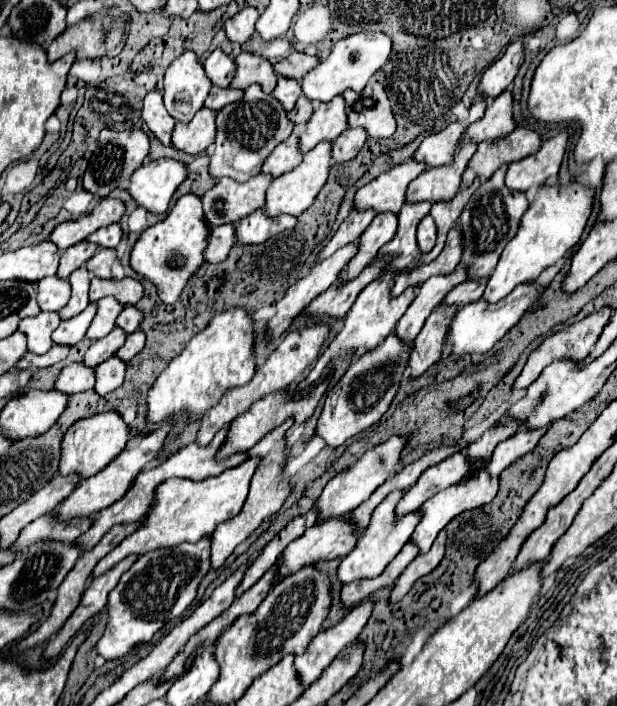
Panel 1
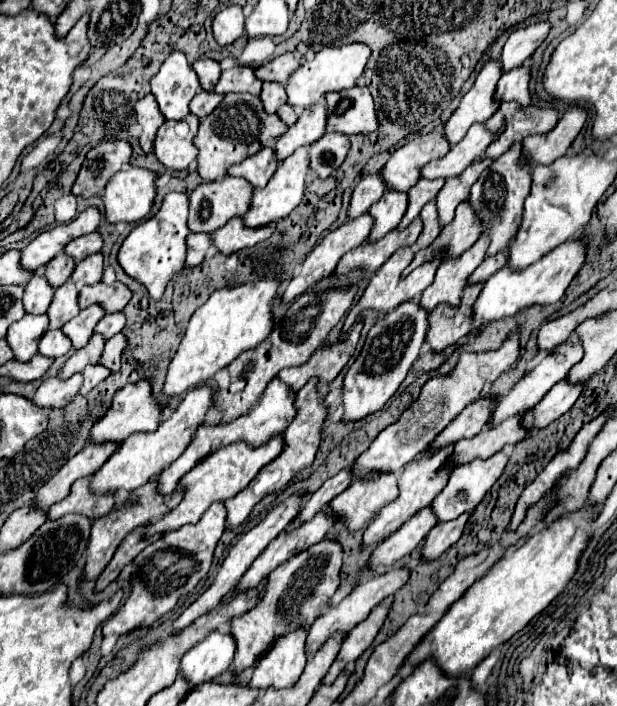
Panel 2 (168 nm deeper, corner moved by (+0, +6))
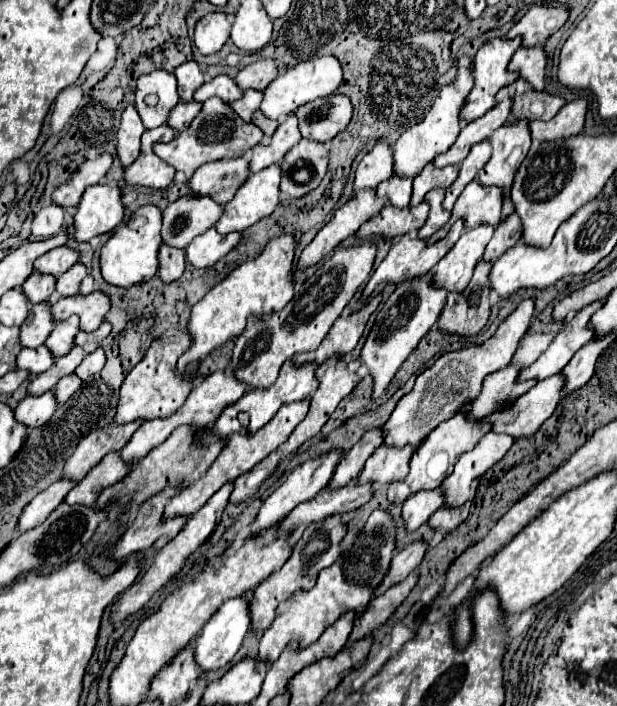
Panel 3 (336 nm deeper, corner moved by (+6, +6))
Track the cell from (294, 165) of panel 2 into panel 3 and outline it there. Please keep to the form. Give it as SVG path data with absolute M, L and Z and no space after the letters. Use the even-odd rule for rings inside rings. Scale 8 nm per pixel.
M280 164L252 174L250 180L246 180L246 184L238 190L238 196L224 206L224 214L216 224L218 232L244 232L252 224L270 216L280 204L280 180Z

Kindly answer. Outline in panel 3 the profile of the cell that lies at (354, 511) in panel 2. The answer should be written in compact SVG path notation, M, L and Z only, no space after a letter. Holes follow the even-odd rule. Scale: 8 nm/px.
M382 444L366 462L358 484L392 484L408 476L412 448L390 448Z

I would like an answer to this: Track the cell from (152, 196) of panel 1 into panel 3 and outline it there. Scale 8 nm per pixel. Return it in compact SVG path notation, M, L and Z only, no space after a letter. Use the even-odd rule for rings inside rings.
M106 180L86 188L78 212L74 216L74 238L88 242L90 238L112 232L124 222L122 190L116 180Z

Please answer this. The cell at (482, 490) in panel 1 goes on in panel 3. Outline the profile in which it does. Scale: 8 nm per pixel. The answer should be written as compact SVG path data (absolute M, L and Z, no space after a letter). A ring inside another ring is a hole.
M488 432L470 452L466 452L454 466L454 472L450 476L446 476L446 480L440 484L442 492L444 492L444 506L446 508L458 508L462 506L468 498L470 498L470 486L474 480L480 480L498 460L502 460L502 456L510 450L514 438L512 436L502 436L502 434L494 434Z

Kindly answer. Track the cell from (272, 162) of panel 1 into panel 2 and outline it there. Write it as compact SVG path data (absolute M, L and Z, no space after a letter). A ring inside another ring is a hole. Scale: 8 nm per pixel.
M264 148L256 156L250 156L248 160L228 168L228 176L240 176L248 180L252 188L264 188L270 176L274 174L276 166L278 166L278 160L274 158L274 150Z

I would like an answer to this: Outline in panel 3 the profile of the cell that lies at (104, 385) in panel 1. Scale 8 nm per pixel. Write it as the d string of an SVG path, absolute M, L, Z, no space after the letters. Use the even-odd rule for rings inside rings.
M70 374L70 376L64 376L58 384L56 384L56 390L54 390L54 394L56 394L56 400L62 404L62 402L66 402L78 388L82 386L82 380L76 376L76 374Z

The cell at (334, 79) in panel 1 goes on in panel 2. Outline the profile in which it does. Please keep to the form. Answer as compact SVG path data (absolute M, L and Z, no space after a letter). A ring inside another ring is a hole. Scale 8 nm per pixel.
M346 44L346 46L326 46L320 52L316 52L316 56L312 60L306 60L300 64L300 68L296 68L292 72L292 76L288 78L286 84L286 94L288 94L288 104L292 108L308 108L312 104L316 104L324 94L328 92L340 92L340 90L348 90L352 86L356 86L356 80L362 76L364 66L370 58L370 48L366 44Z

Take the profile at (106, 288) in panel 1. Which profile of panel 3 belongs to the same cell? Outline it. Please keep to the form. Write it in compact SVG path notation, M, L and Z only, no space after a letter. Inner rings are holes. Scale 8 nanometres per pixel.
M104 292L92 294L76 294L76 296L62 296L54 302L54 320L66 320L72 314L80 316L80 328L86 332L94 332L110 310L110 296Z

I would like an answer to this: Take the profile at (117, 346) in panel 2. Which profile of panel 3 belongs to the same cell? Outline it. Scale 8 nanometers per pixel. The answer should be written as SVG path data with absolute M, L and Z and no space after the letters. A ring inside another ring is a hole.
M98 348L98 350L94 350L92 354L88 354L86 360L82 360L82 364L80 364L74 372L76 372L82 380L86 380L88 376L100 372L100 370L104 368L104 362L106 362L106 354L104 354L102 348Z

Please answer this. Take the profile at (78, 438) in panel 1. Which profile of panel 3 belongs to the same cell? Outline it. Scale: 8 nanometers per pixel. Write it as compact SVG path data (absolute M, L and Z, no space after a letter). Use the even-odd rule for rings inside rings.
M166 330L154 342L154 346L148 348L148 352L140 360L140 364L136 364L122 382L118 412L114 416L116 424L166 418L166 416L172 416L184 404L186 396L192 390L192 380L176 374L176 360L182 354L182 348L186 348L186 344L190 344L190 336L186 336L186 332Z

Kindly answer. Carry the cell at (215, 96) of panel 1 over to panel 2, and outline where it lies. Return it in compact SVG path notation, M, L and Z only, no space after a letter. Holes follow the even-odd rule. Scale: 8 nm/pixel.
M200 92L192 98L192 104L190 104L190 112L198 118L204 118L208 116L220 102L222 102L224 96L220 94L214 94L214 92Z

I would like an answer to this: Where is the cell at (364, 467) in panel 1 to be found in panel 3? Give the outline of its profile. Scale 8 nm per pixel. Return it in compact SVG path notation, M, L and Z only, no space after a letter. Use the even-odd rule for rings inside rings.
M522 300L520 306L498 326L496 334L490 340L486 340L484 344L478 344L478 346L458 350L458 352L446 352L434 362L434 366L426 368L416 378L414 388L406 396L400 398L396 410L384 424L384 428L382 428L384 444L396 446L396 448L404 448L408 444L418 446L438 424L442 424L444 420L450 420L454 414L458 414L462 410L464 404L474 400L474 396L478 396L478 388L482 386L482 380L488 374L492 374L500 368L506 368L510 364L510 360L516 352L518 340L528 330L532 312L534 312L534 302Z

